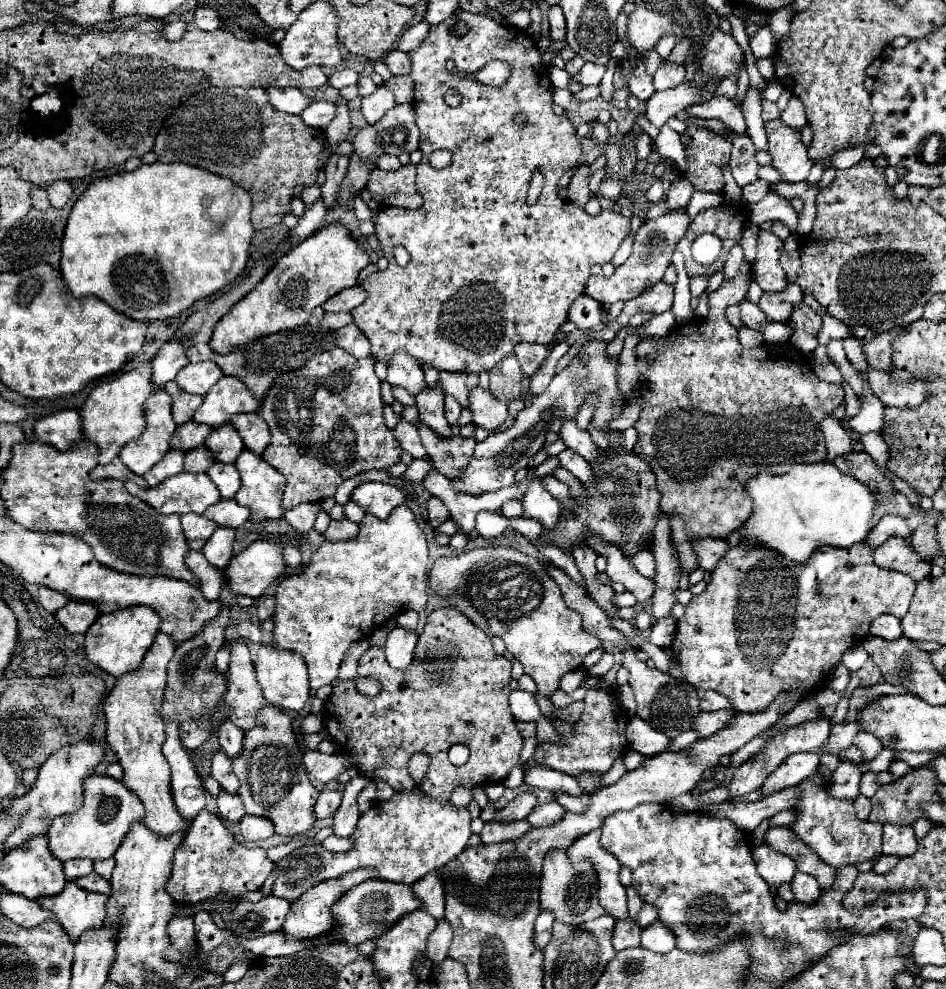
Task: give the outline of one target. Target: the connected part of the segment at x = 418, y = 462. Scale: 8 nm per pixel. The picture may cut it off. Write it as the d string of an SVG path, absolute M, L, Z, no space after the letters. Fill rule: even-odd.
M416 458L416 460L408 466L404 478L406 478L406 480L412 480L412 482L422 482L422 480L424 480L424 474L428 474L428 470L432 470L432 468L434 468L434 466L432 466L432 460L430 460L430 458Z

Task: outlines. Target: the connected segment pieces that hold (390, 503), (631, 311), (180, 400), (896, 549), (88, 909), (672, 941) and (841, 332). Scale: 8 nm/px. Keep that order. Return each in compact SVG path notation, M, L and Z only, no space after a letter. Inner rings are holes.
M366 482L352 492L354 502L358 502L368 514L374 514L376 518L382 518L382 520L388 518L388 514L396 506L406 504L408 498L410 496L402 488L382 484L382 482Z
M658 282L656 286L652 286L652 290L648 290L646 294L630 300L624 304L624 316L620 316L620 324L626 326L630 316L634 316L636 312L656 312L662 314L666 310L670 310L672 306L672 298L674 298L674 286L666 284L666 282Z
M168 382L164 386L164 390L172 396L172 416L174 416L174 422L176 424L184 424L184 422L192 420L196 408L202 404L202 398L180 390L176 382Z
M892 536L882 546L874 550L876 566L904 572L914 580L922 580L930 576L930 564L926 564L910 546L906 546L904 538Z
M68 882L60 894L40 898L38 906L52 912L54 918L76 942L84 934L84 930L96 928L104 922L106 902L108 896L98 892L88 892L76 886L74 882Z
M652 922L642 932L642 948L666 954L676 948L676 936L662 922Z
M830 314L822 316L822 328L820 328L818 336L816 336L818 344L826 346L830 340L842 340L846 336L850 336L850 328L844 322L832 318Z

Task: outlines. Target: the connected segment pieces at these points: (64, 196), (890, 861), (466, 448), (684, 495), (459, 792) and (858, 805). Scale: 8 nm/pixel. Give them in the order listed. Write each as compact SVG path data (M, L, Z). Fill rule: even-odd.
M56 180L50 186L46 186L46 194L52 208L62 208L72 194L72 184L66 180Z
M882 854L882 856L876 860L876 864L874 864L874 872L876 872L876 874L886 874L886 872L890 872L890 870L898 864L898 860L900 860L900 858L892 858L892 856L888 856L888 854L886 854L886 856Z
M418 420L418 432L422 438L422 446L434 460L436 470L446 478L456 478L460 474L460 466L466 466L466 462L470 460L472 450L476 446L476 438L472 436L440 438L434 430L428 430L428 426L424 426L424 422L420 420Z
M744 258L742 266L740 266L740 272L738 276L730 278L730 280L724 280L722 286L716 290L716 292L710 292L708 296L708 304L710 304L710 314L704 318L694 318L688 323L683 323L674 327L674 330L662 338L648 338L648 340L642 340L638 346L636 346L636 354L638 356L646 356L652 360L654 356L654 364L652 368L648 370L646 374L646 382L640 390L640 396L644 400L644 408L642 408L642 414L638 418L638 422L634 424L636 430L638 430L638 442L634 446L634 452L640 454L640 458L644 458L650 468L654 470L656 474L656 484L658 484L658 490L662 494L662 500L660 500L660 508L664 514L670 516L672 520L672 534L674 534L674 546L676 546L676 552L678 552L678 558L682 568L690 574L692 570L696 570L696 552L692 550L691 542L693 538L728 538L730 532L738 530L752 514L752 498L748 498L748 492L746 492L746 482L760 474L760 472L770 472L770 474L784 474L788 472L794 464L800 464L800 462L822 462L826 460L826 446L824 446L824 434L820 430L820 422L824 420L824 416L832 414L838 404L844 400L844 388L838 386L838 384L828 384L828 382L822 382L816 374L810 369L807 360L804 358L800 350L796 350L794 346L790 344L782 344L782 348L776 348L776 354L770 352L770 348L752 348L752 350L744 350L742 344L738 342L738 330L726 320L724 316L724 306L720 306L718 301L741 301L746 298L748 294L748 286L750 286L750 278L752 278L752 272L750 272L750 262L748 258Z
M458 786L452 792L452 804L454 806L468 806L470 800L472 800L472 794L470 794L470 788L466 788L466 786Z
M858 796L856 800L854 800L854 808L856 808L856 816L860 818L860 820L868 820L868 814L870 814L870 798L866 798L866 796Z

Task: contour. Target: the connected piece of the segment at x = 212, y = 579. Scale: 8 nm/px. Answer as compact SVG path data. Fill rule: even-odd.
M192 550L188 556L186 556L186 566L200 578L200 590L202 590L202 596L206 600L218 600L220 596L220 590L222 586L226 584L226 578L224 578L224 572L216 566L212 566L202 552L196 552Z

